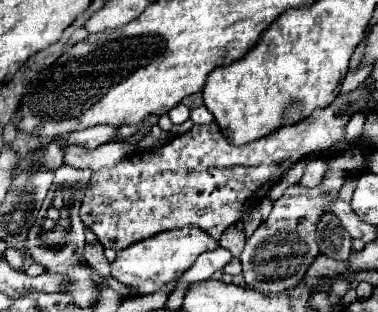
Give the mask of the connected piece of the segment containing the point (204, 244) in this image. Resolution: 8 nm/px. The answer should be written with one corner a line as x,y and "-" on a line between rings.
195,226
171,228
147,240
135,242
131,244
131,248
119,250
115,262
111,262
111,276
129,288
135,288
139,296
145,296
145,292
155,292
163,284
179,278
183,272
187,272
193,266
199,254
215,250
215,248
217,248
217,242
207,232
201,232

